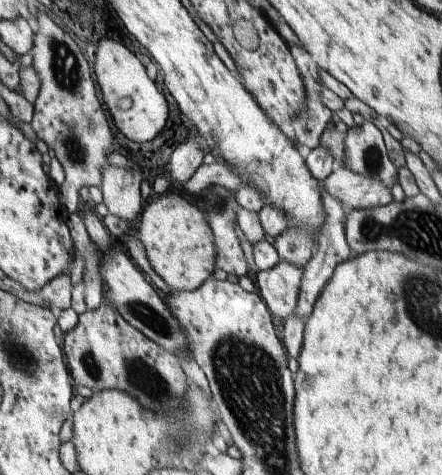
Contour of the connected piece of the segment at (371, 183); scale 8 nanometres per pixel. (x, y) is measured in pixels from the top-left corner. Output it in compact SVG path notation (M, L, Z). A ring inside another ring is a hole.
M347 165L324 179L323 187L325 192L337 197L347 211L381 207L393 201L390 188L383 185L379 179L359 175Z

